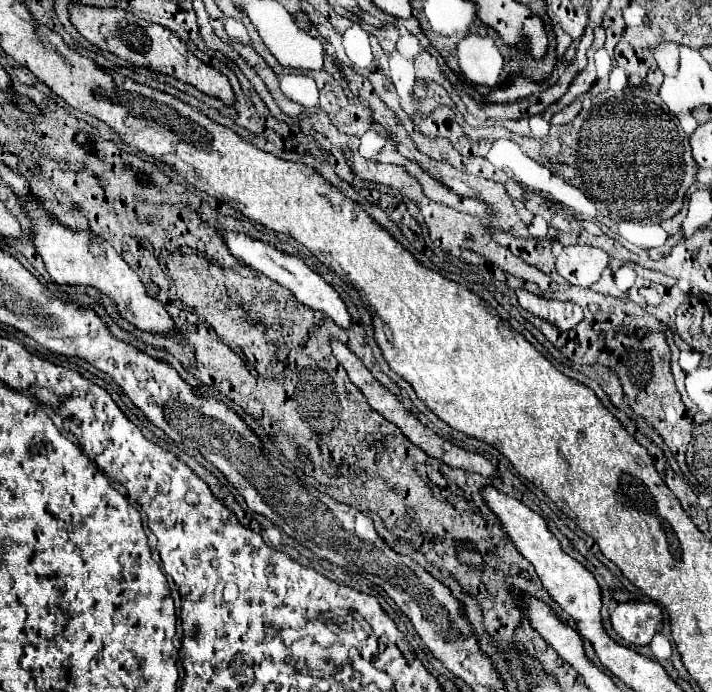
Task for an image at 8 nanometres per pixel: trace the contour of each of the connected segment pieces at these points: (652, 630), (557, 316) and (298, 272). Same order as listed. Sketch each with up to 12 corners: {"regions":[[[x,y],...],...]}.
{"regions":[[[652,602],[618,604],[616,634],[648,646],[664,622]],[[516,290],[524,310],[560,330],[574,328],[584,316],[574,302],[546,300]],[[224,232],[230,254],[350,326],[344,302],[298,256]]]}

